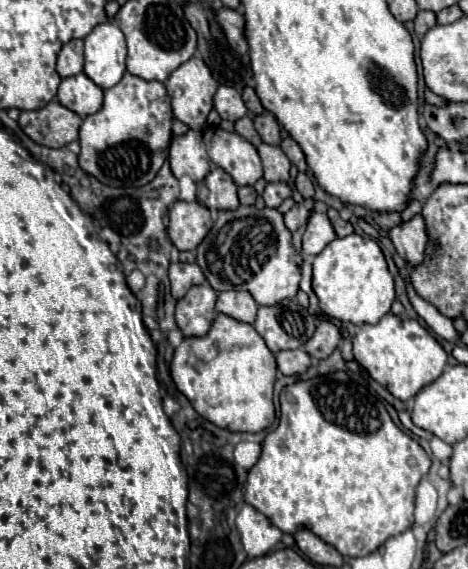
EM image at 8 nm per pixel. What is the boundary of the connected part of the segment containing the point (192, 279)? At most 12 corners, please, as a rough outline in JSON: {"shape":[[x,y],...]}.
{"shape":[[172,262],[172,296],[180,300],[190,286],[204,282],[196,264]]}

